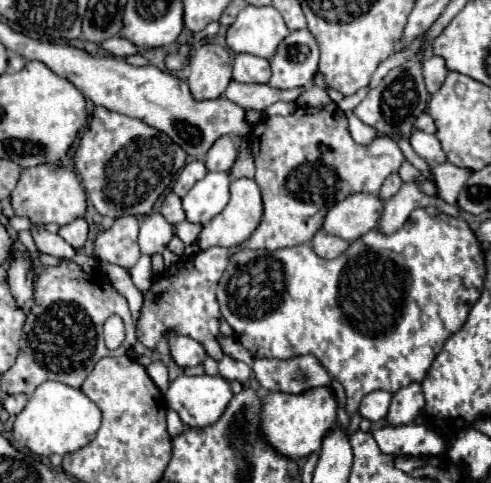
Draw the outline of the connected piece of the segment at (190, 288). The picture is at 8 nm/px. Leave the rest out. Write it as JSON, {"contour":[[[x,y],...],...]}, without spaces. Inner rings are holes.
{"contour":[[[212,247],[212,249],[196,253],[186,263],[182,261],[182,271],[178,275],[166,275],[164,279],[156,277],[150,291],[144,295],[142,317],[136,325],[138,341],[144,343],[148,349],[168,353],[166,333],[176,331],[180,335],[188,335],[188,337],[204,343],[208,355],[218,361],[222,357],[222,349],[214,341],[214,337],[218,335],[220,309],[216,303],[214,291],[216,291],[220,275],[224,273],[224,269],[228,265],[228,257],[230,257],[230,249]]]}

